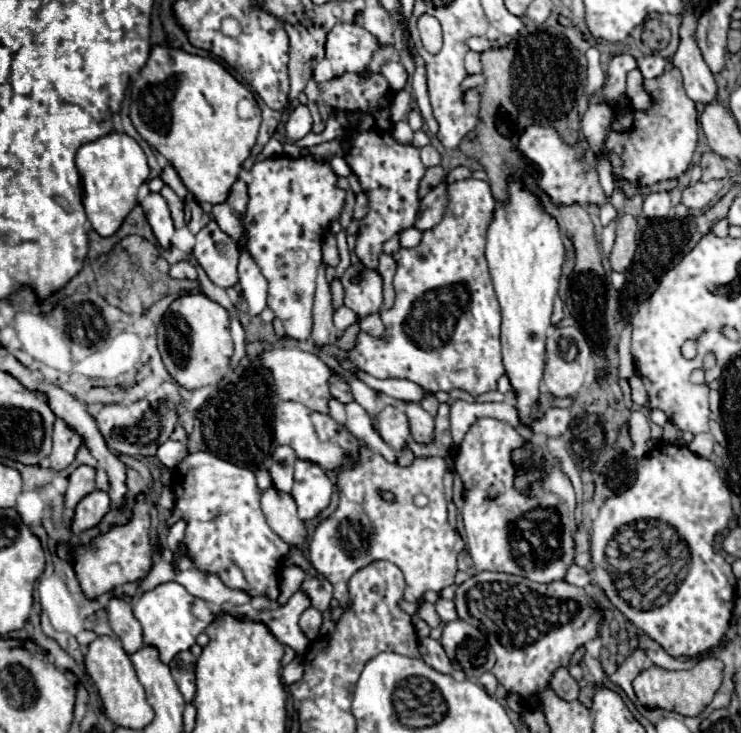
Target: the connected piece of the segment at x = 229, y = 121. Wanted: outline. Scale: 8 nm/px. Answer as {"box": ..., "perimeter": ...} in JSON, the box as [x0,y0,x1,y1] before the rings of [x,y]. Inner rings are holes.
{"box":[129,45,259,203],"perimeter":[[[153,45],[149,61],[131,79],[129,97],[129,111],[135,129],[157,153],[161,153],[175,167],[181,181],[195,195],[195,199],[207,203],[221,203],[227,199],[229,187],[237,179],[259,131],[259,107],[255,107],[257,115],[253,119],[241,119],[237,115],[237,103],[243,97],[253,101],[253,93],[211,57],[201,57],[183,49],[169,49],[165,45]]]}

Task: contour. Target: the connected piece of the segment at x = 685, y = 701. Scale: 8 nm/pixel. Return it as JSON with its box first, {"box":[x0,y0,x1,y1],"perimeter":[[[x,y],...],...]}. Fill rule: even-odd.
{"box":[633,657,723,717],"perimeter":[[[705,657],[687,671],[667,671],[657,665],[651,665],[649,669],[637,675],[637,679],[633,681],[633,689],[645,707],[661,707],[667,711],[695,717],[711,703],[713,695],[721,687],[721,679],[723,679],[723,661],[717,657]]]}

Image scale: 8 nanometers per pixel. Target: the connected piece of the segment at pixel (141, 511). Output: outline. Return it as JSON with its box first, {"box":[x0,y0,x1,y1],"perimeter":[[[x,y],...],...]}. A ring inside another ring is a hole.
{"box":[57,495,151,597],"perimeter":[[[145,495],[139,497],[133,517],[127,525],[113,527],[109,533],[99,535],[91,547],[77,547],[69,551],[65,545],[57,547],[57,555],[67,559],[71,553],[75,553],[75,571],[77,579],[83,587],[83,593],[87,597],[99,597],[123,583],[141,579],[151,569],[151,545],[149,545],[149,501]]]}

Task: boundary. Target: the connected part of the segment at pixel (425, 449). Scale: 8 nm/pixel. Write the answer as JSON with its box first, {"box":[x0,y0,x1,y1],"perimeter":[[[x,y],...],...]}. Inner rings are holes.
{"box":[409,403,453,457],"perimeter":[[[449,403],[439,405],[439,413],[435,417],[435,431],[433,431],[433,441],[431,443],[417,443],[409,441],[409,449],[415,455],[439,455],[445,457],[453,445],[451,433],[449,433]]]}

